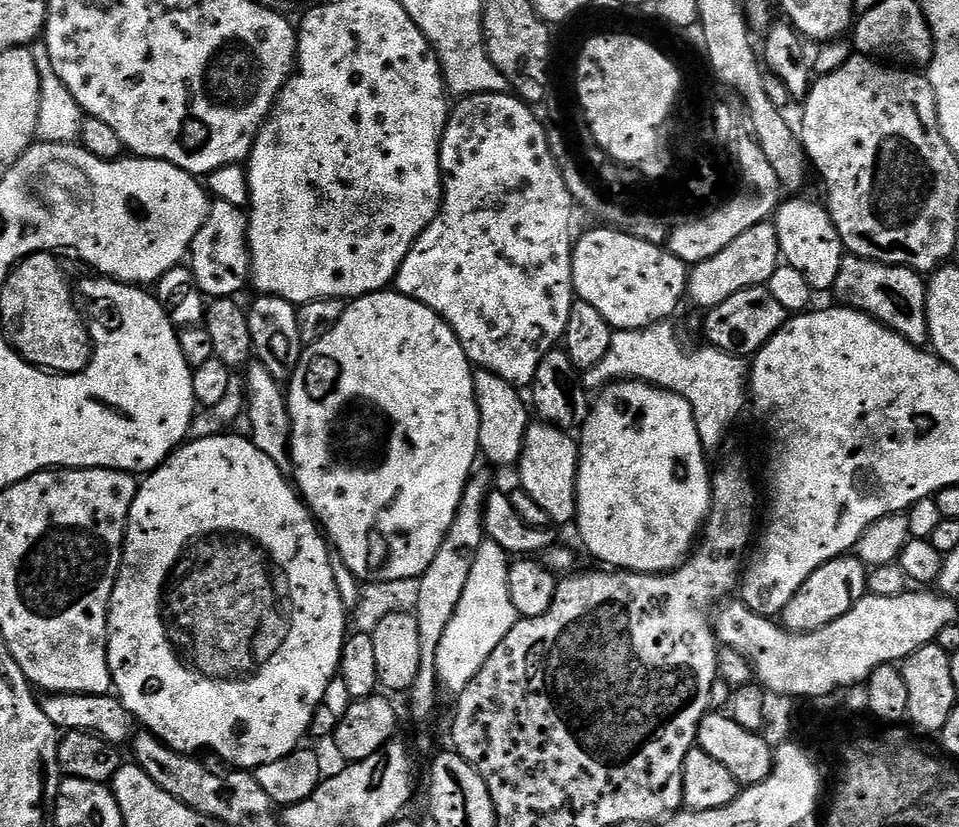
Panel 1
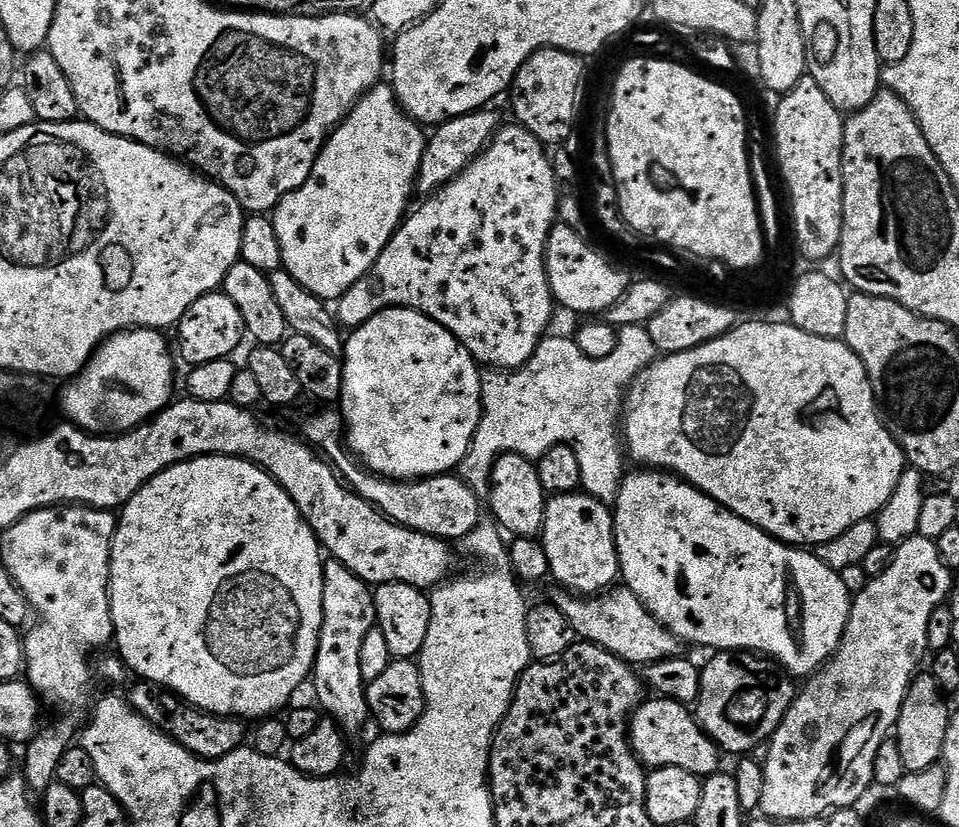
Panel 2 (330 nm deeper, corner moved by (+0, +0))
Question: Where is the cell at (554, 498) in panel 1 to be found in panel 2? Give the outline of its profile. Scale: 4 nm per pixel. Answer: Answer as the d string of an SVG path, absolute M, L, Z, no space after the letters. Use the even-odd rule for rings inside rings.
M583 490L548 496L547 502L542 543L546 558L550 558L551 579L577 594L599 594L611 589L621 579L613 509Z

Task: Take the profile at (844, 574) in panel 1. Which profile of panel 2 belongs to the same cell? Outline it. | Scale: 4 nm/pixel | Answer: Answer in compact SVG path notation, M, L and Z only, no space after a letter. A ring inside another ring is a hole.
M717 651L716 656L708 665L703 665L700 668L700 697L696 699L694 705L694 715L699 720L700 725L704 728L705 734L719 746L721 753L728 754L728 752L744 752L740 754L752 754L760 743L771 741L772 735L778 730L778 726L786 718L786 714L792 709L792 704L795 702L798 695L798 688L795 688L793 677L789 676L775 660L769 660L754 652L722 652Z

